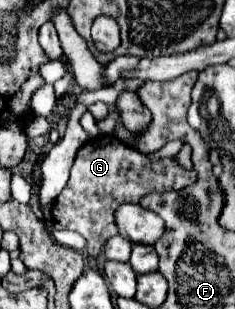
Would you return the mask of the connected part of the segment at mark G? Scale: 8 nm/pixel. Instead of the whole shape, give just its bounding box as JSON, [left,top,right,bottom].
[51,134,197,258]

